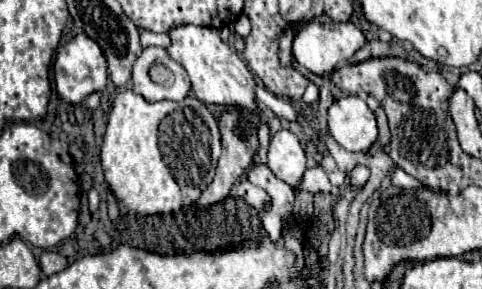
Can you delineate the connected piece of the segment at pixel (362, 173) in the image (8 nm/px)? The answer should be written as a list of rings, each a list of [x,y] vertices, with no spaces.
[[[358,165],[350,173],[350,183],[352,185],[364,185],[368,181],[368,177],[370,177],[370,169],[364,167],[364,165]]]

